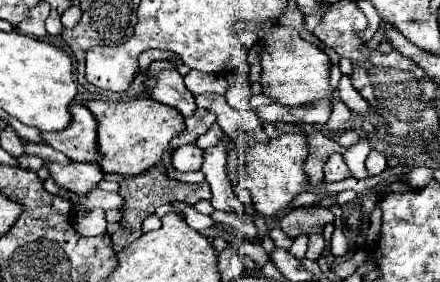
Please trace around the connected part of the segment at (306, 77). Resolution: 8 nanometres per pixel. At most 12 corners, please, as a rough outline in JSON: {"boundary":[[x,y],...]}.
{"boundary":[[296,31],[260,37],[264,95],[332,99],[330,59]]}

